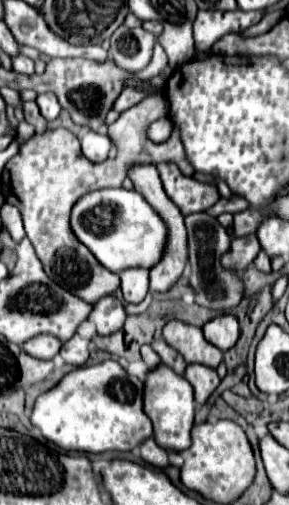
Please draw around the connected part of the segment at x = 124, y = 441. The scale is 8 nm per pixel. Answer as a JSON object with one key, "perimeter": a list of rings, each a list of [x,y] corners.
{"perimeter":[[[112,358],[68,372],[58,386],[38,396],[30,422],[56,446],[88,454],[126,452],[152,436],[152,422],[142,410],[142,382],[130,382],[126,370]]]}

